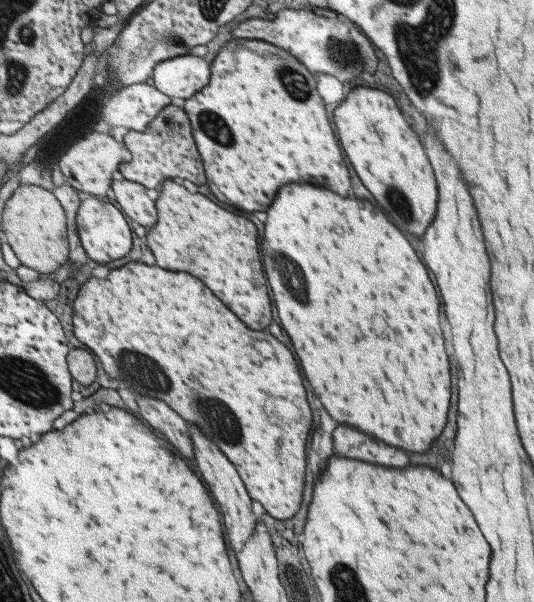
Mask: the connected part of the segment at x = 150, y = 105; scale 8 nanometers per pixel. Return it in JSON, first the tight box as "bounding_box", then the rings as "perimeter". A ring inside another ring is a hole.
{"bounding_box":[103,82,171,132],"perimeter":[[[145,82],[116,90],[103,106],[103,119],[111,127],[145,132],[161,110],[170,106],[171,96]]]}

